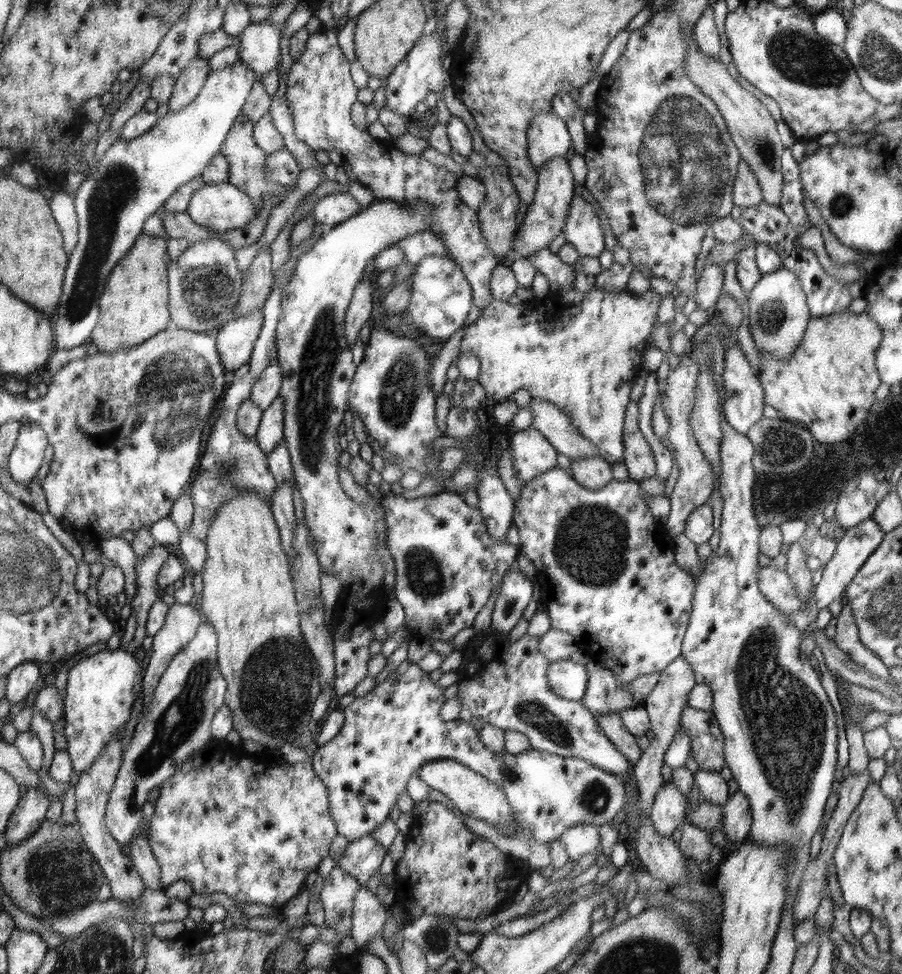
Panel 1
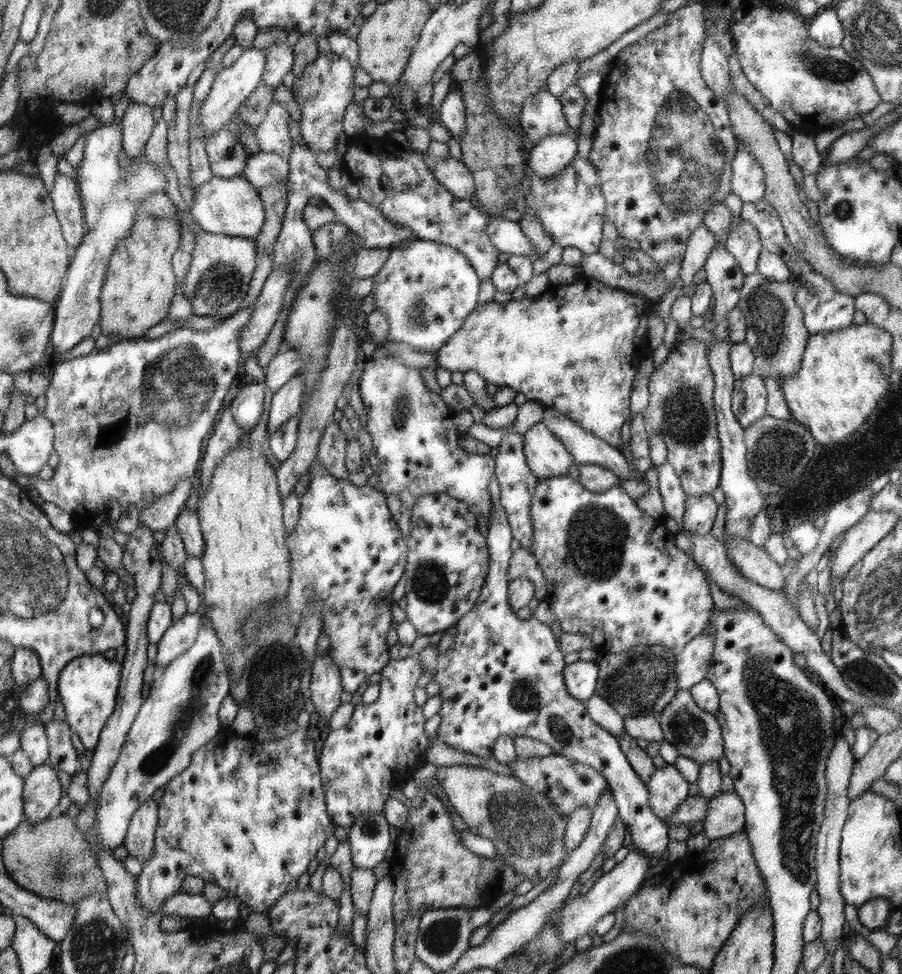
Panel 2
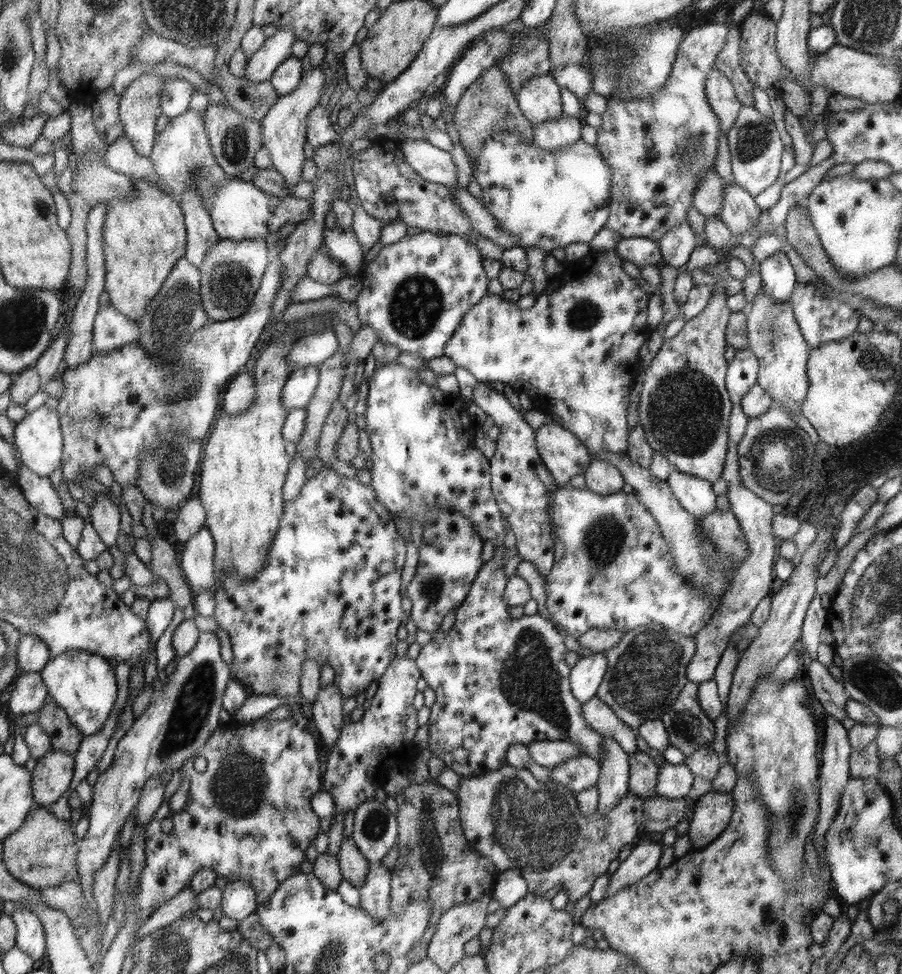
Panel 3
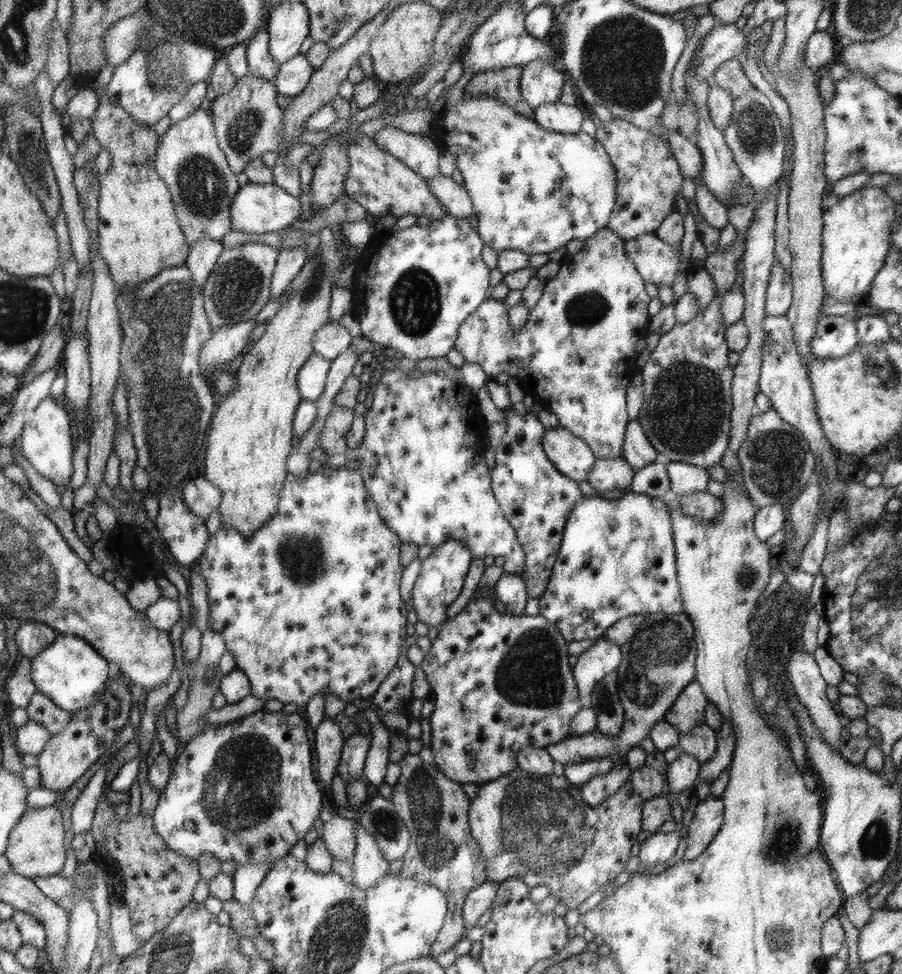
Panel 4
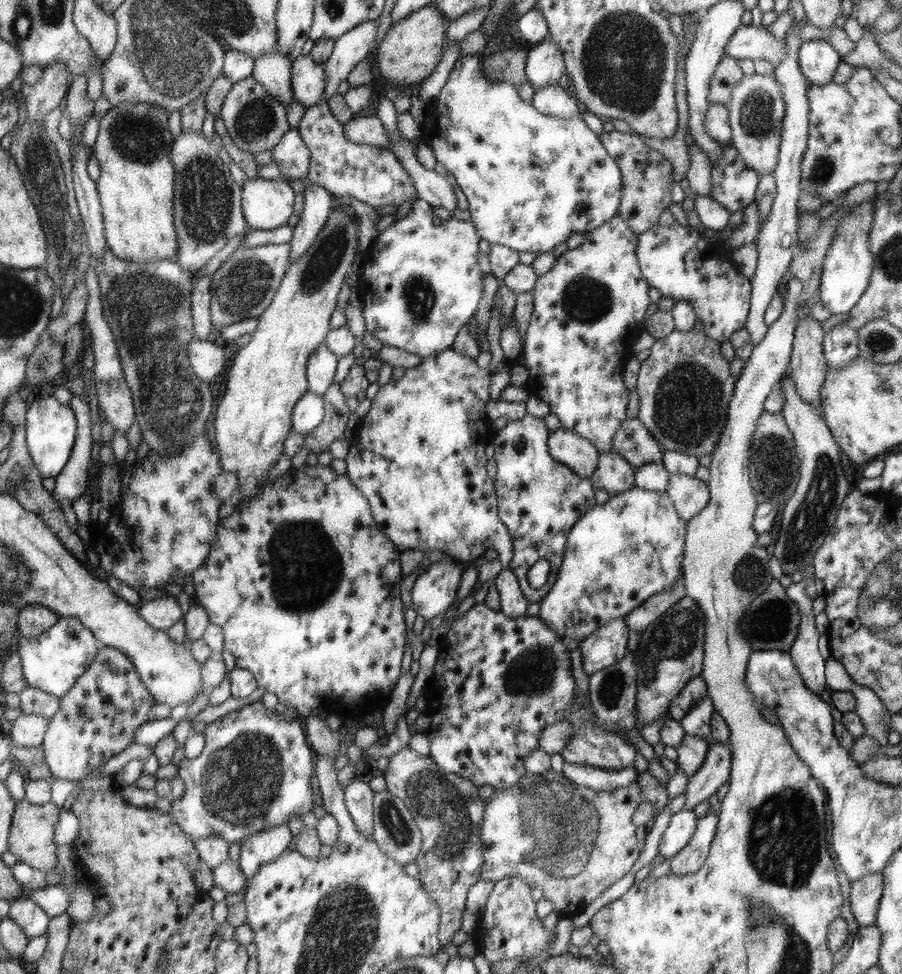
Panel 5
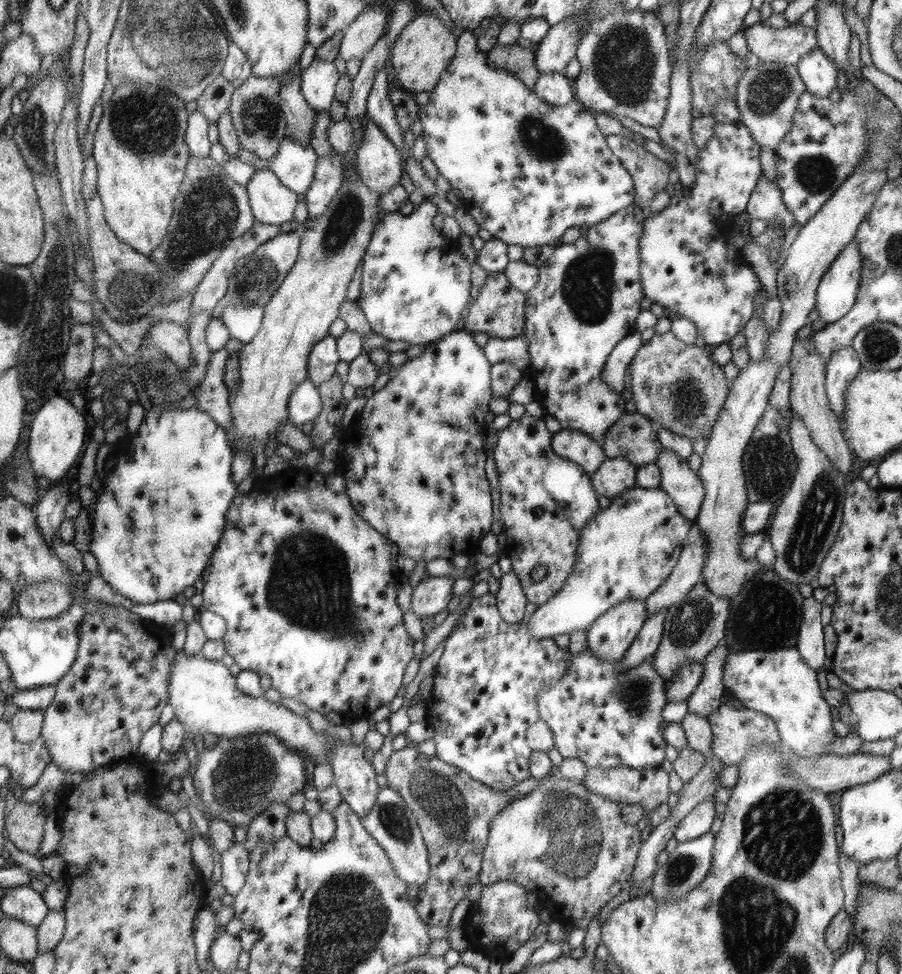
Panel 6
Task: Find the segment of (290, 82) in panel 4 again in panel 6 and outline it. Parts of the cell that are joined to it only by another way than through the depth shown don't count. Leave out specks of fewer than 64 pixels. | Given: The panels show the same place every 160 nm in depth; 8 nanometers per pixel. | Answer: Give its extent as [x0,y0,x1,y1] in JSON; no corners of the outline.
[298,59,340,111]

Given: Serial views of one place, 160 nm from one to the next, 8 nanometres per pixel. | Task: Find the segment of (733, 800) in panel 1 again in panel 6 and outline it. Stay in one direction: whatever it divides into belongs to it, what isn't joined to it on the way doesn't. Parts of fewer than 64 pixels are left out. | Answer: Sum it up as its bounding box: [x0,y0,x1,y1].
[650,831,715,903]

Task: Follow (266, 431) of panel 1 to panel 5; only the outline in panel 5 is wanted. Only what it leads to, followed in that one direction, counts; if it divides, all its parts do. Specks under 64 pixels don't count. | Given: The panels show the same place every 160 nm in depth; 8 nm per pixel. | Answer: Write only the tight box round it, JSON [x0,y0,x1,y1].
[306,343,339,396]

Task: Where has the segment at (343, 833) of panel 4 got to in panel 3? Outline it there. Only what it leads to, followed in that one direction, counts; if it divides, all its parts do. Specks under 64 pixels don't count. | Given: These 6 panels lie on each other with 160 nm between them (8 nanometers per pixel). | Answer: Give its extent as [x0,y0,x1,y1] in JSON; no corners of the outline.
[337,838,371,888]

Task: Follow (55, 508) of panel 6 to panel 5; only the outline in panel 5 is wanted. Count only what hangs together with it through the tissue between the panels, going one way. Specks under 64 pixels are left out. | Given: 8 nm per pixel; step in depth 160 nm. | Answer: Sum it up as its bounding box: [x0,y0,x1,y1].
[52,395,92,508]

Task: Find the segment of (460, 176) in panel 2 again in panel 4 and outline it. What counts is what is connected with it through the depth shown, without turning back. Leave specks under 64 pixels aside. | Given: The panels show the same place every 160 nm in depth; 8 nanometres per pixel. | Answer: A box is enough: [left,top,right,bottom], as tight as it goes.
[372,126,440,180]

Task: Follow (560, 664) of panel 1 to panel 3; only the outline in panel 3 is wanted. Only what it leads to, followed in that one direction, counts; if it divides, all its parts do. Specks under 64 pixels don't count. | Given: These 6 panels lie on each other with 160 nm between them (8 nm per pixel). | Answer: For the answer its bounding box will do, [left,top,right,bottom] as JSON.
[569,652,608,703]

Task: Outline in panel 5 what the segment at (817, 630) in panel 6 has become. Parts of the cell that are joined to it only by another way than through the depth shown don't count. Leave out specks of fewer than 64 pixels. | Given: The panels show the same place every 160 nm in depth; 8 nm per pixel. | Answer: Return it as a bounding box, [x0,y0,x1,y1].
[787,577,826,696]

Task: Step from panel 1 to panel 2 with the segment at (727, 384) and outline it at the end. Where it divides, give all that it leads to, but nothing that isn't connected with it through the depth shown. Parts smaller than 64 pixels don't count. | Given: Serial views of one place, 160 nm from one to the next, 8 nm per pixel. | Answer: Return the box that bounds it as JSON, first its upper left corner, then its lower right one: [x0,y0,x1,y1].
[731,372,766,428]

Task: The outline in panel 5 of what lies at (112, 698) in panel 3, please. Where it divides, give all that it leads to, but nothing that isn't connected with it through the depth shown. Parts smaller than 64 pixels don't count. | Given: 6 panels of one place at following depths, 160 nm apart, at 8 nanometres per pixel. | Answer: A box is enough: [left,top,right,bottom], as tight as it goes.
[16,617,102,698]

